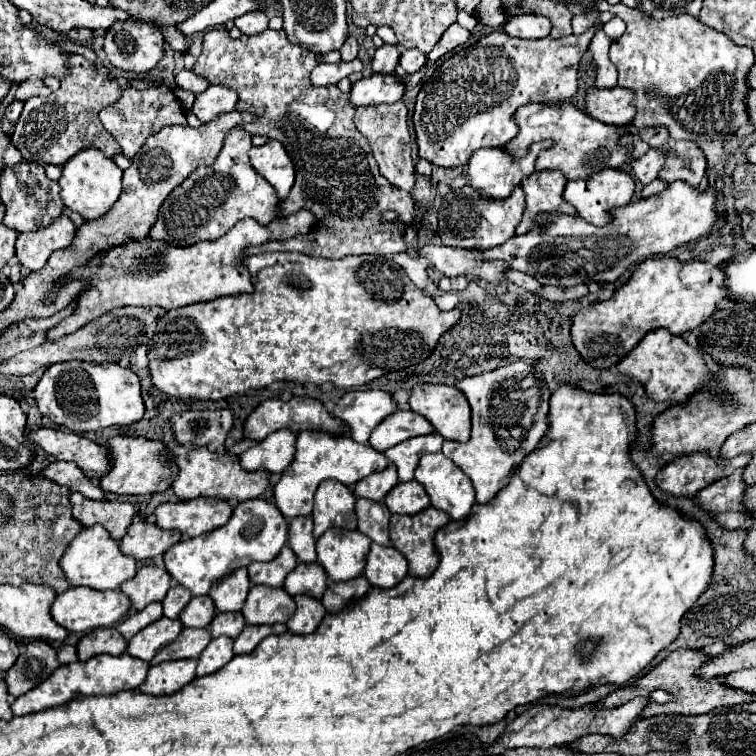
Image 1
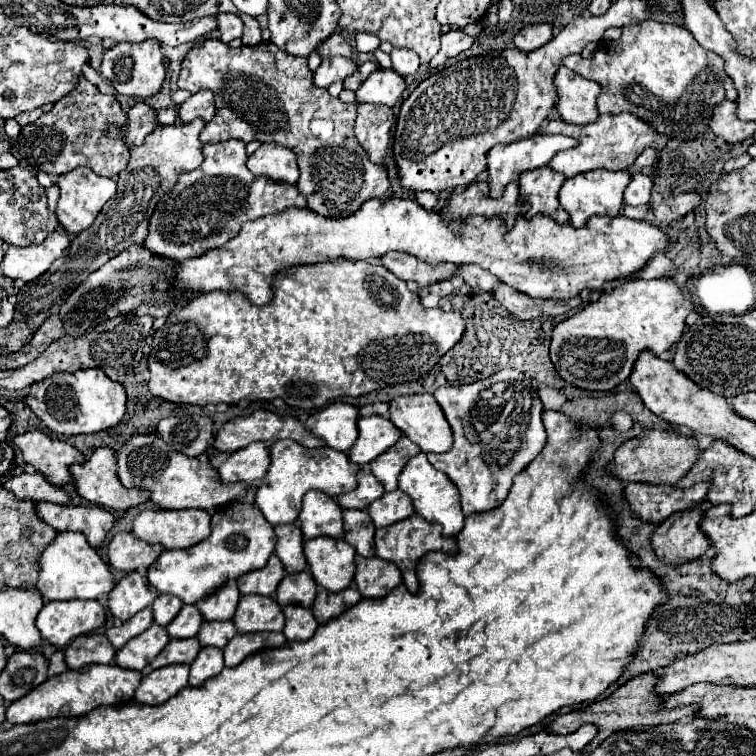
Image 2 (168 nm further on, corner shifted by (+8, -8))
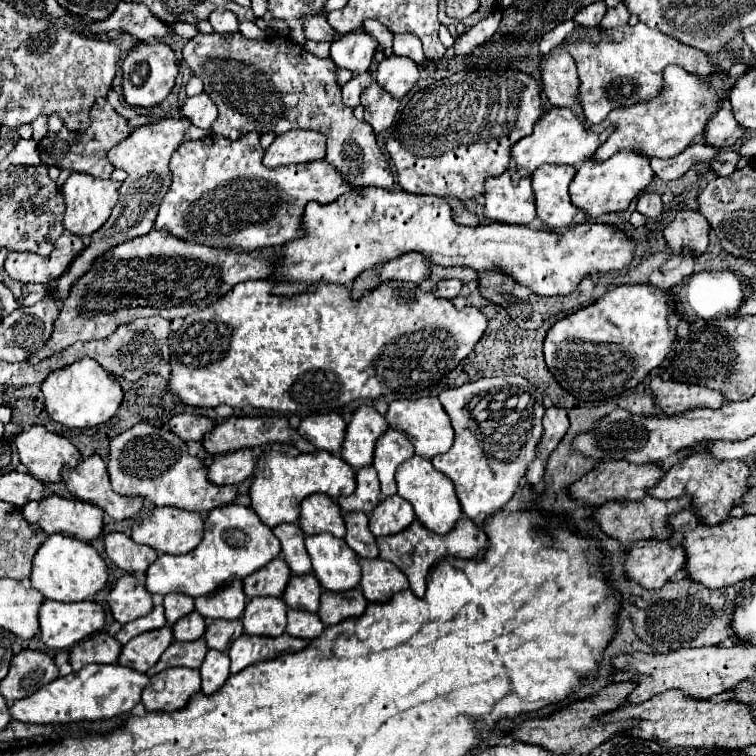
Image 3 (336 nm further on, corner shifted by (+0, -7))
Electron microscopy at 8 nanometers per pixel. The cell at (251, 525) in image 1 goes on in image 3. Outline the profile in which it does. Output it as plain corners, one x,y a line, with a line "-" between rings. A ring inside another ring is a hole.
228,504
214,508
206,518
206,530
200,546
196,546
192,552
182,556
168,556
158,554
156,562
150,564
146,572
146,588
152,594
188,594
192,598
212,594
226,582
234,578
246,578
248,574
260,570
270,560
278,558
280,554
280,542
274,536
274,532
254,514
250,506
240,504

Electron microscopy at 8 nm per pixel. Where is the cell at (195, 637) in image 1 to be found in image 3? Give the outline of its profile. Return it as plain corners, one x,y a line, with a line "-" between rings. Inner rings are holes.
204,638
194,642
172,642
168,650
162,654
162,658
146,672
148,676
154,676
170,666
188,666
188,668
200,668
204,662
204,656
208,652
208,646

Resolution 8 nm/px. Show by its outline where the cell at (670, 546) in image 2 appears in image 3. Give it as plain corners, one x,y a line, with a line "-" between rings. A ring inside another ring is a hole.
666,540
636,542
626,560
628,578
640,582
644,588
662,588
678,570
686,566
686,550
682,546
670,546

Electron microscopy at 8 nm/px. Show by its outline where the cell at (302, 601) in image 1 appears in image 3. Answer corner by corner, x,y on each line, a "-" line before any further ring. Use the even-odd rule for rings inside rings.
288,610
286,634
312,640
312,638
320,636
322,630
324,630
324,624
318,618
318,614
312,614
312,612
306,612
306,610

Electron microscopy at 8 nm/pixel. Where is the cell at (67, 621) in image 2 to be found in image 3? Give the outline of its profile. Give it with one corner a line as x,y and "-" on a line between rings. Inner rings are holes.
44,600
40,608
40,640
48,648
68,650
82,638
102,630
106,614
100,604
84,602
54,602

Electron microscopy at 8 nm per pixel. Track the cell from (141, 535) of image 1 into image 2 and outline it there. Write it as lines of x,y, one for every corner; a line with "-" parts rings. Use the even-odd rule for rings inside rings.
116,533
108,543
108,561
112,559
112,567
124,573
136,571
138,567
150,567
160,553
162,547
148,545
132,533

